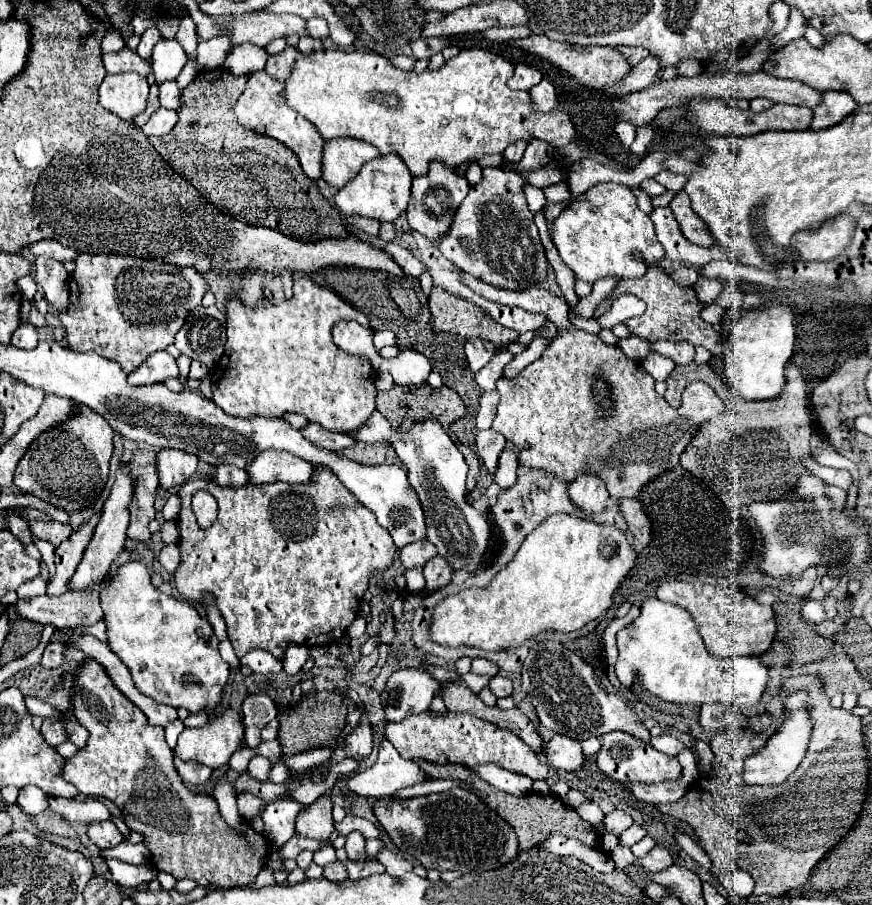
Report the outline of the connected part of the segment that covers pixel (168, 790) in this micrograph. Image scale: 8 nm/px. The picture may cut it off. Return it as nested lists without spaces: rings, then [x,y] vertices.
[[[85,662],[77,670],[73,712],[79,724],[89,730],[89,742],[83,750],[77,750],[73,758],[65,760],[65,766],[61,770],[63,778],[89,798],[99,796],[111,800],[121,810],[127,828],[143,836],[143,844],[149,848],[149,862],[157,870],[169,872],[177,880],[191,878],[199,886],[215,884],[219,888],[235,888],[251,886],[255,882],[255,876],[261,868],[265,868],[269,856],[269,842],[265,834],[257,832],[251,820],[243,820],[237,828],[229,826],[219,812],[217,800],[211,794],[189,790],[181,782],[173,766],[171,748],[165,742],[163,728],[149,724],[145,714],[117,690],[105,670],[95,662]]]

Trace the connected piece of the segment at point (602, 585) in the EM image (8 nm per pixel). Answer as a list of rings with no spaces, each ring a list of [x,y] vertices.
[[[553,514],[545,518],[521,544],[515,558],[503,568],[491,586],[487,588],[467,588],[455,596],[447,596],[433,610],[431,640],[447,646],[479,646],[483,650],[495,652],[509,646],[519,646],[525,638],[539,634],[541,630],[573,632],[583,628],[587,622],[603,614],[619,590],[621,582],[627,578],[629,570],[637,562],[637,550],[631,546],[627,532],[611,526],[597,524],[571,514]]]

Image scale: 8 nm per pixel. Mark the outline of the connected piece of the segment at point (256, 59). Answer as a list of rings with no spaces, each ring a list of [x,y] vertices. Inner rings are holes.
[[[245,42],[245,44],[235,46],[229,52],[229,56],[225,60],[225,68],[235,76],[243,76],[243,74],[261,70],[265,66],[265,62],[267,62],[267,56],[269,54],[265,52],[265,48],[257,48],[253,44]]]

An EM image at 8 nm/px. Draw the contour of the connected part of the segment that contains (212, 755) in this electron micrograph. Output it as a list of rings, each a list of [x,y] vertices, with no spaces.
[[[227,706],[217,716],[211,716],[203,728],[185,728],[179,736],[175,750],[183,760],[197,760],[209,768],[219,768],[229,762],[229,758],[235,750],[241,748],[241,742],[243,742],[241,716],[231,706]]]

